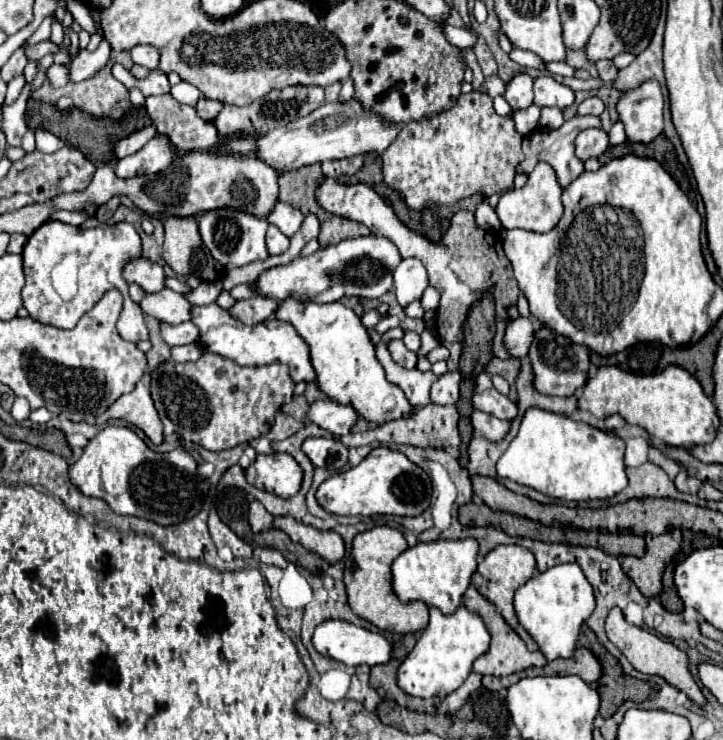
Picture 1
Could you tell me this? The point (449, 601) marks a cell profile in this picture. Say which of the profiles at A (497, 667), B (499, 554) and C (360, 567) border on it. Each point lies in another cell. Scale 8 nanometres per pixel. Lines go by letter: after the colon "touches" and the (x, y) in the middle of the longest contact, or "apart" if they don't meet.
A: touches (463, 594)
B: touches (474, 571)
C: touches (392, 585)

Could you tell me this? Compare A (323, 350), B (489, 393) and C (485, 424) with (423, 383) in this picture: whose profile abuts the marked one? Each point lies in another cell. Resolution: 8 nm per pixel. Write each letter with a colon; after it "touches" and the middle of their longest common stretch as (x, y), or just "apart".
A: touches (390, 381)
B: apart
C: apart

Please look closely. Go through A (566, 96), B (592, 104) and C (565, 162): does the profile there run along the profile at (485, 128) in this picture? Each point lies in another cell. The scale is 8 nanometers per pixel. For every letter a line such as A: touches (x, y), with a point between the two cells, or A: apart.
A: apart
B: apart
C: touches (523, 154)

